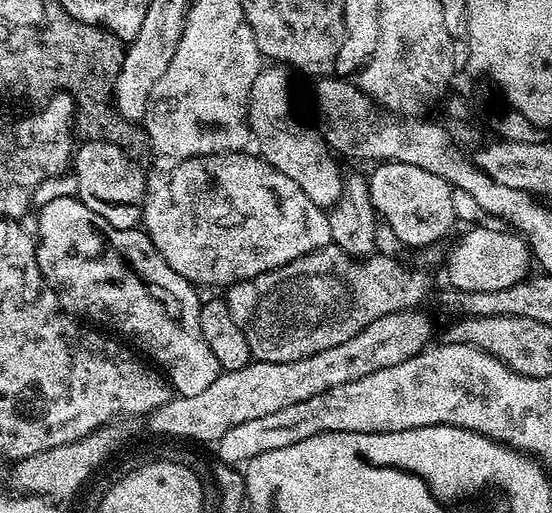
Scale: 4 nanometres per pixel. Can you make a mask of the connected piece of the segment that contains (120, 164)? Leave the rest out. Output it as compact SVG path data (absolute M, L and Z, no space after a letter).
M95 139L86 140L84 146L74 153L74 173L76 169L75 196L79 197L94 215L102 215L106 223L119 229L134 229L141 224L144 216L144 199L148 191L145 170L139 169L137 162L110 142Z

